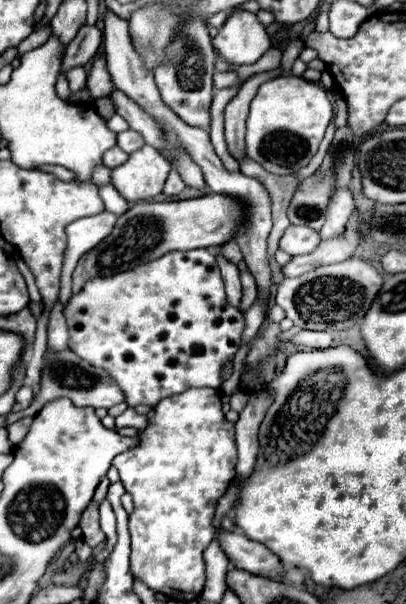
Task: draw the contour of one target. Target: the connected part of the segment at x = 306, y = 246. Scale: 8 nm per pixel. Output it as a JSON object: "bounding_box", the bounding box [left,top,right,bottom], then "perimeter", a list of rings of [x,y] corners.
{"bounding_box":[279,226,321,256],"perimeter":[[[289,226],[279,242],[279,248],[291,256],[297,256],[313,252],[319,246],[319,242],[321,242],[319,232],[303,226]]]}

